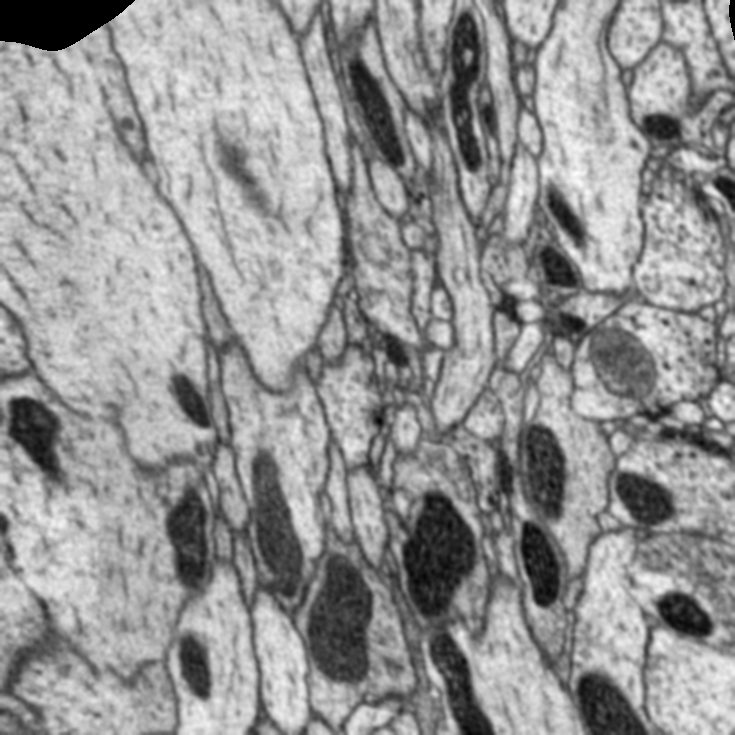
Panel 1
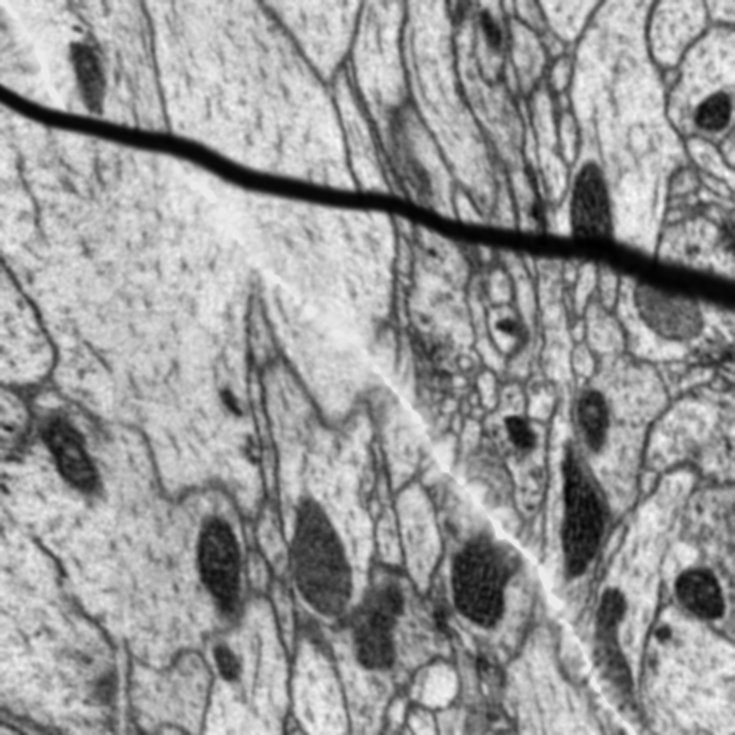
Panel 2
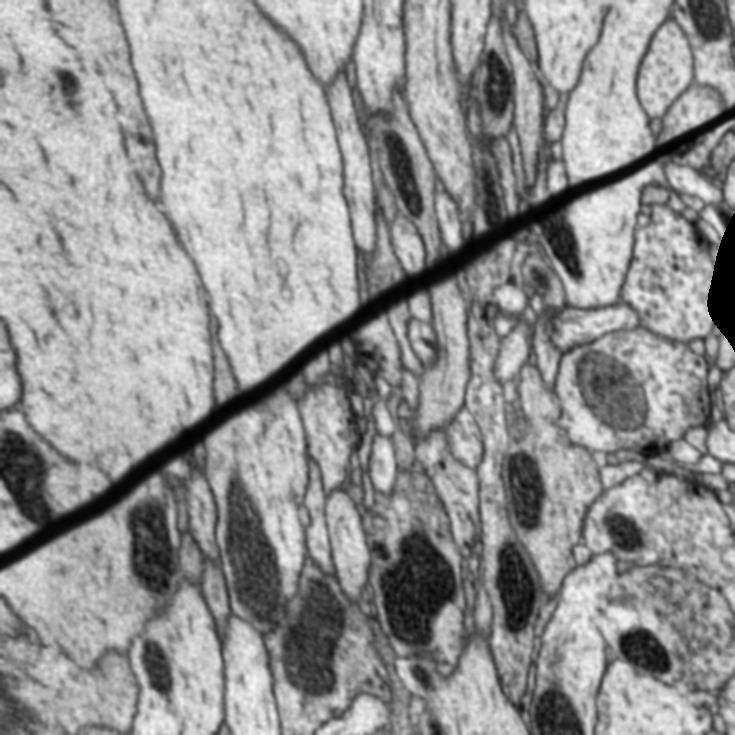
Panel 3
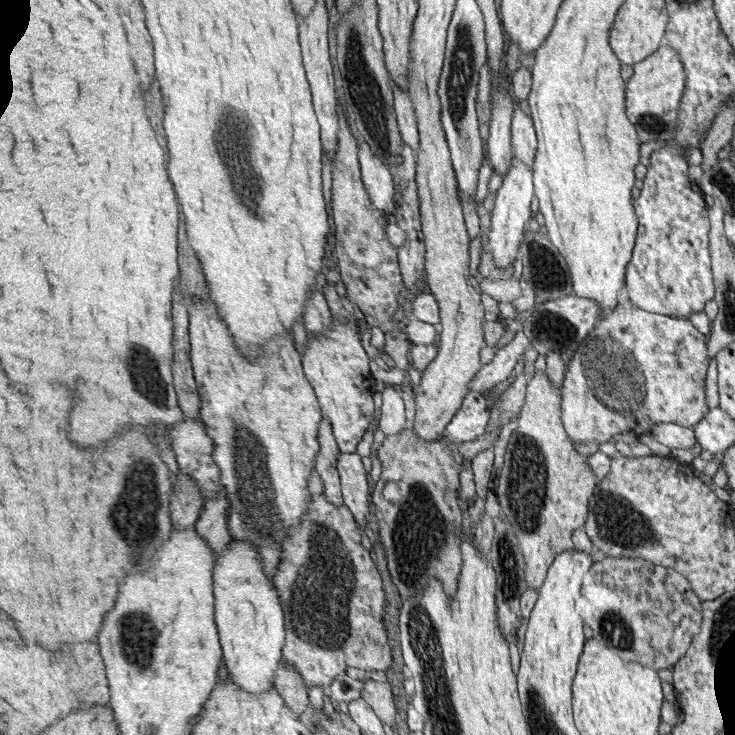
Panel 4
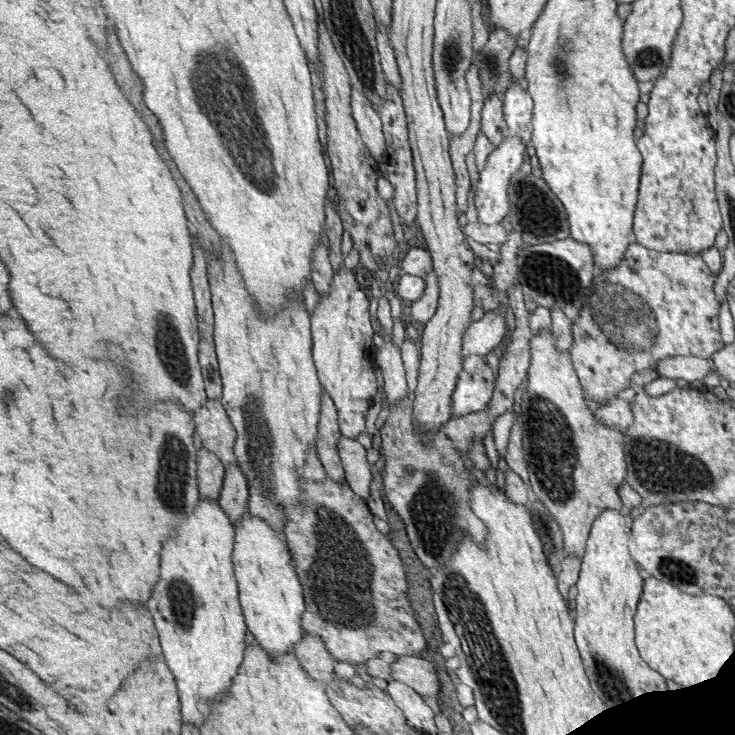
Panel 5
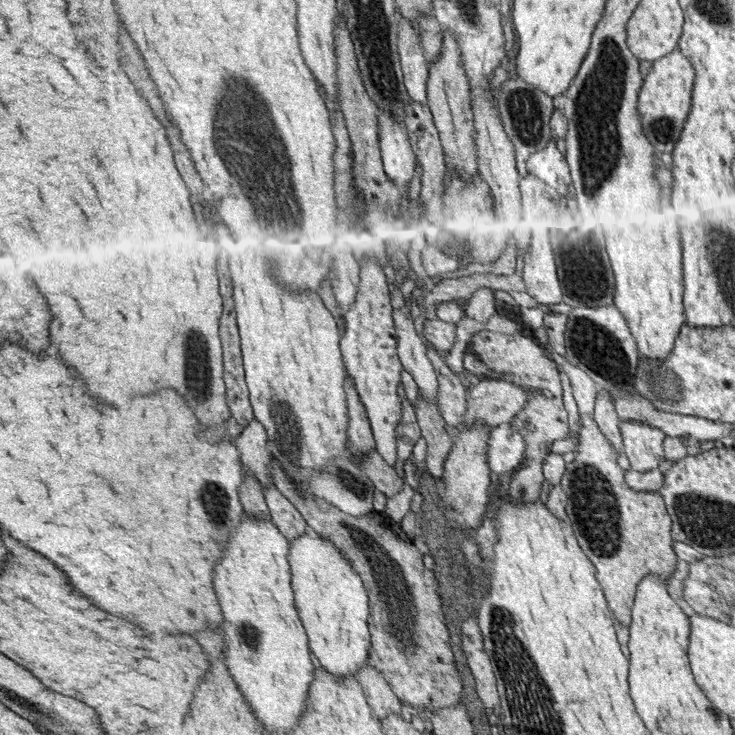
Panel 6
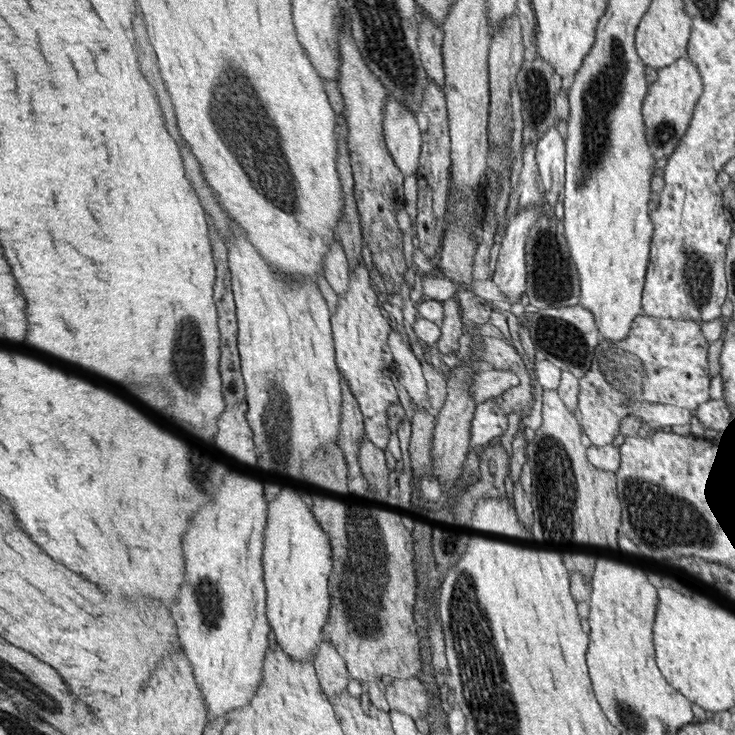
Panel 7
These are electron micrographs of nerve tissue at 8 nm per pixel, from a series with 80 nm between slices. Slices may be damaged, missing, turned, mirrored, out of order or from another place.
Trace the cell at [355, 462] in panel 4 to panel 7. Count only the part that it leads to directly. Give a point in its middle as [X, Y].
[374, 460]

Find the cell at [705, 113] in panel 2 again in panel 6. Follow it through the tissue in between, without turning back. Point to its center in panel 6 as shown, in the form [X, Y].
[668, 94]

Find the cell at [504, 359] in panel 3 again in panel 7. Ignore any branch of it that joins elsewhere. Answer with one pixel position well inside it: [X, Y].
[490, 384]

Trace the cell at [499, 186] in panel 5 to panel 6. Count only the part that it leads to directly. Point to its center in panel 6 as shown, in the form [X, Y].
[542, 280]

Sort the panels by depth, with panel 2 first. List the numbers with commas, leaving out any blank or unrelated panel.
2, 3, 1, 4, 5, 7, 6

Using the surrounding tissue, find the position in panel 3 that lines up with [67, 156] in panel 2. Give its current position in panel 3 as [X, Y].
[25, 191]

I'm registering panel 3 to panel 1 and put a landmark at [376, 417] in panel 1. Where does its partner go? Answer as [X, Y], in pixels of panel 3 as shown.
[347, 425]

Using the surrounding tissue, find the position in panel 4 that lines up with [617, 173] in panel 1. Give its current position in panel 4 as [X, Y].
[615, 169]

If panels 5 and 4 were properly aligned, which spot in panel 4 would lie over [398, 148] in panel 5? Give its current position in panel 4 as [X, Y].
[401, 189]

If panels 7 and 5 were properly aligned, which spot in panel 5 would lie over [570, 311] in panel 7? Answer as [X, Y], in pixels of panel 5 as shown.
[554, 245]

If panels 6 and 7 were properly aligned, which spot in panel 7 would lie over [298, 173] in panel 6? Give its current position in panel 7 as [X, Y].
[287, 143]

